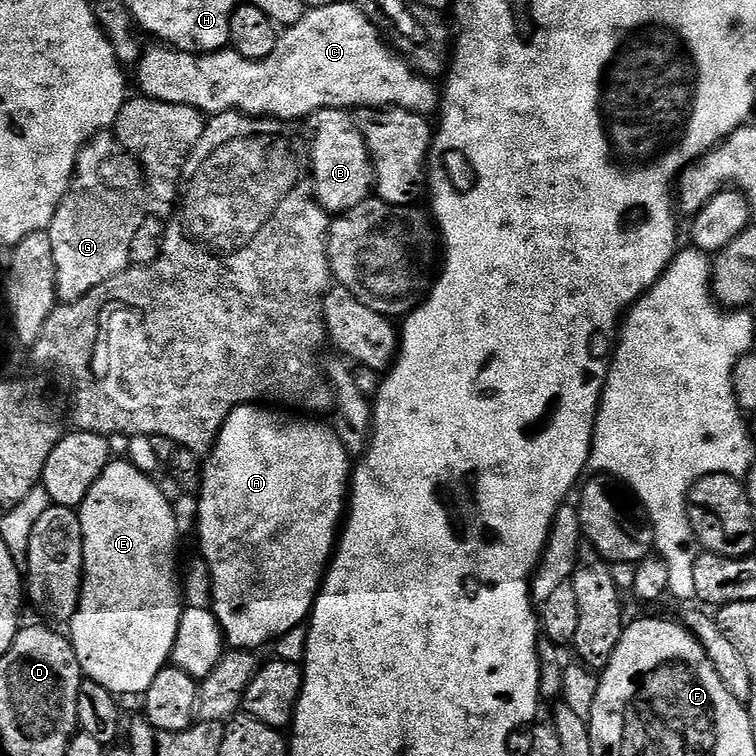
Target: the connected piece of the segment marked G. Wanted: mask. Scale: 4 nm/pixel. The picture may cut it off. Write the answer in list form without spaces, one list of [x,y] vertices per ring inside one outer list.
[[[111,131],[97,132],[80,149],[80,157],[76,159],[76,173],[72,176],[72,183],[68,185],[67,192],[60,197],[60,204],[56,207],[52,223],[46,229],[56,267],[56,294],[61,301],[78,300],[92,287],[106,282],[112,275],[130,267],[132,264],[130,241],[134,239],[138,226],[142,226],[144,217],[149,211],[148,204],[150,205],[150,197],[140,161],[135,156],[131,156],[117,142]]]

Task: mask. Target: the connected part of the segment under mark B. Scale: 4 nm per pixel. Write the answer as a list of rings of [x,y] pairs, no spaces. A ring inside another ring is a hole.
[[[322,108],[313,112],[310,123],[310,159],[315,198],[329,214],[348,212],[369,199],[374,192],[372,155],[368,152],[364,135],[360,133],[353,113],[343,108]]]

